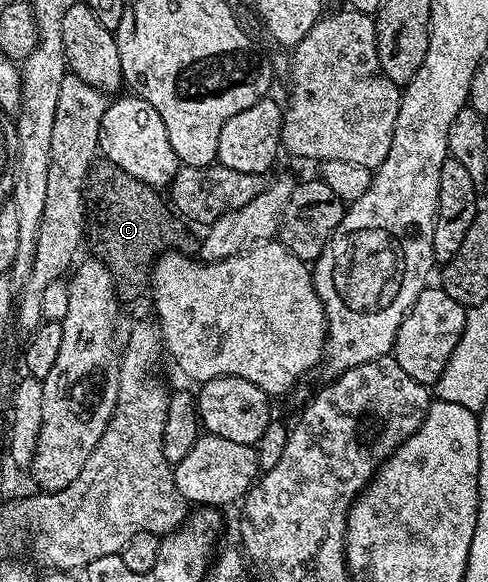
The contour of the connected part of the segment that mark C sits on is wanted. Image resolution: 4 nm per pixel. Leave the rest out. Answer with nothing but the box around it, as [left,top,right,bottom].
[84,159,180,303]

